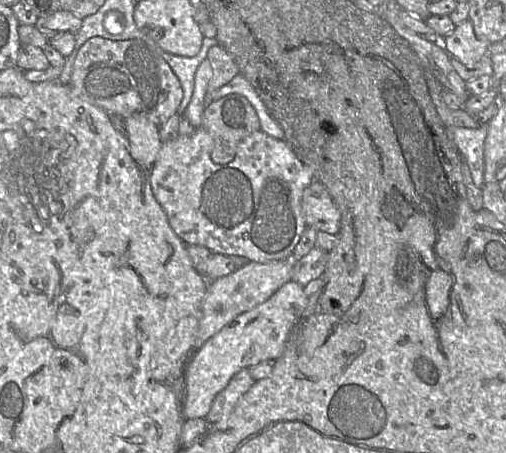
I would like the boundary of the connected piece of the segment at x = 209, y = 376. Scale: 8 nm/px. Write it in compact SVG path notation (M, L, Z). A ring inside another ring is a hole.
M295 281L282 285L265 302L239 314L218 333L208 339L190 359L185 376L183 414L186 420L205 418L215 397L241 369L261 361L276 360L308 304L303 287Z

